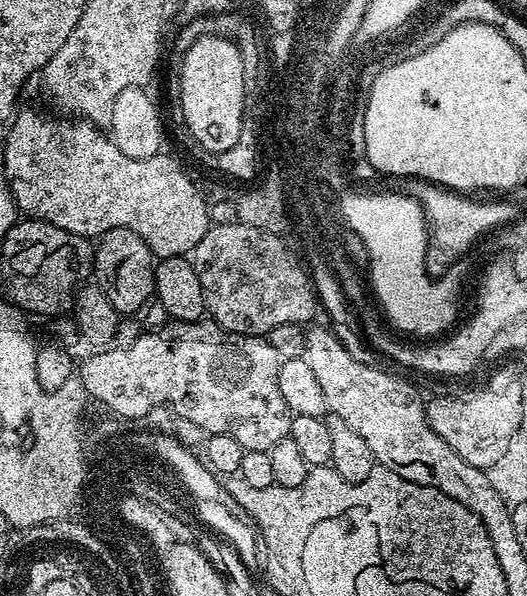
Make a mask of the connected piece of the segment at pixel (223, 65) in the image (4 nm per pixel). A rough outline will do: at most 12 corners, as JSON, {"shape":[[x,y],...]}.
{"shape":[[200,34],[180,60],[182,119],[217,157],[240,138],[248,64]]}

